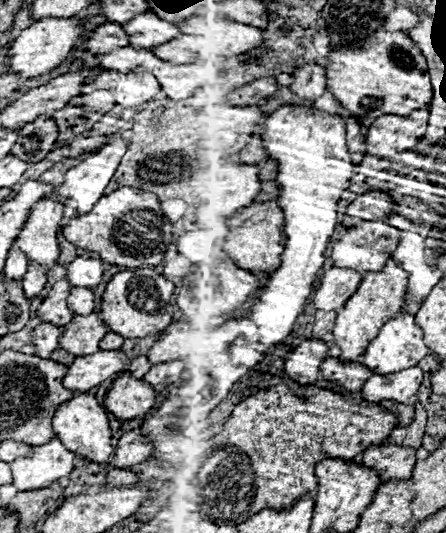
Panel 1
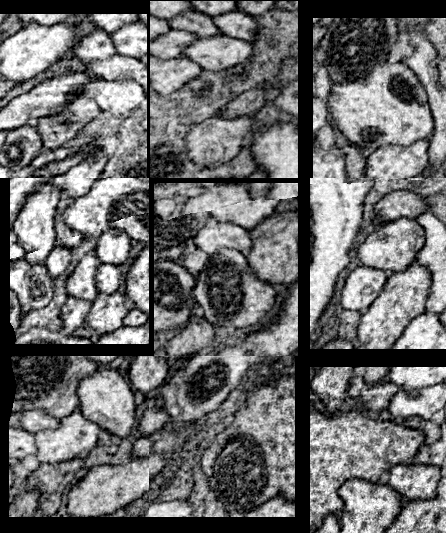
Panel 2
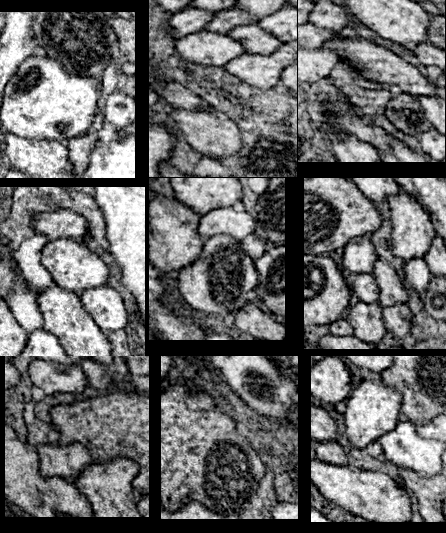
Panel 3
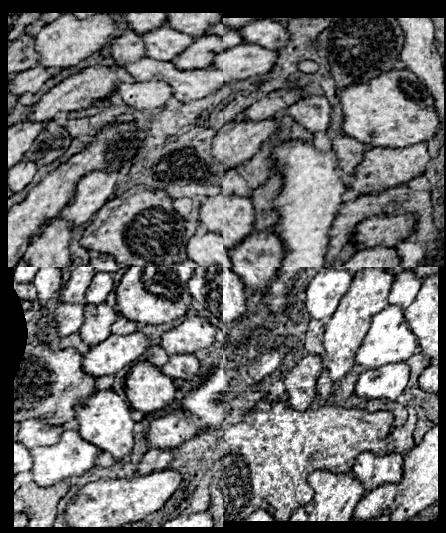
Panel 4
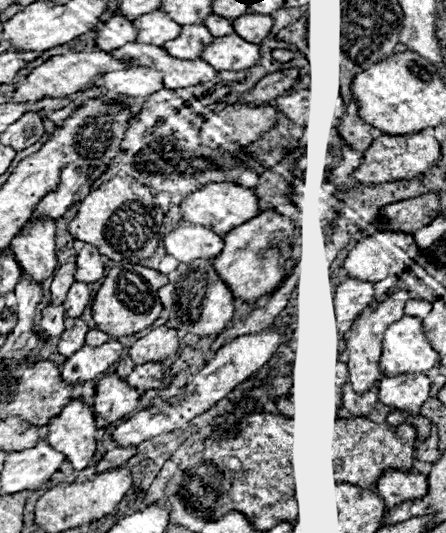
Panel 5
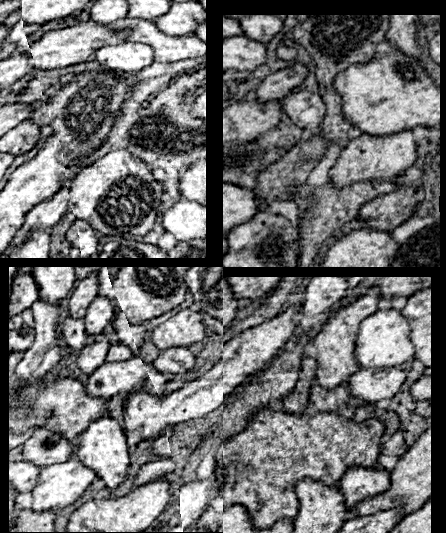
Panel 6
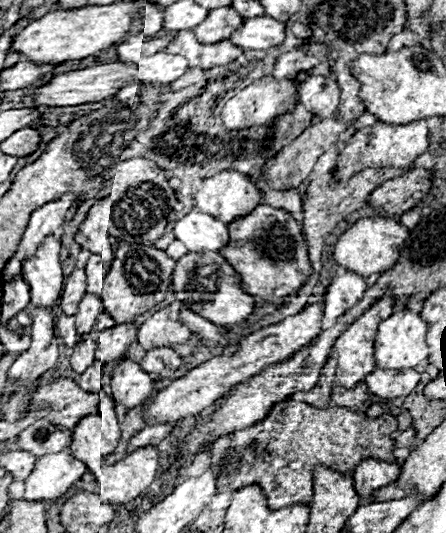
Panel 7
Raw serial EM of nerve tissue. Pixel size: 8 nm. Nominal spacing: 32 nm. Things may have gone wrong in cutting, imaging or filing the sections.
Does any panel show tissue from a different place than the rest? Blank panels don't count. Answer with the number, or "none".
none

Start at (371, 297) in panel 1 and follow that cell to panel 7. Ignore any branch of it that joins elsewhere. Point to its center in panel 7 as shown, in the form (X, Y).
(355, 350)

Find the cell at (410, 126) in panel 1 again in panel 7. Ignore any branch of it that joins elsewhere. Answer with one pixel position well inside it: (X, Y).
(383, 145)

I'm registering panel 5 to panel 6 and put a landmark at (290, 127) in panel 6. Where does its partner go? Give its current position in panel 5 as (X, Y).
(291, 128)

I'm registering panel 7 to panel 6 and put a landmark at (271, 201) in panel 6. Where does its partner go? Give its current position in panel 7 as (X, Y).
(274, 192)

